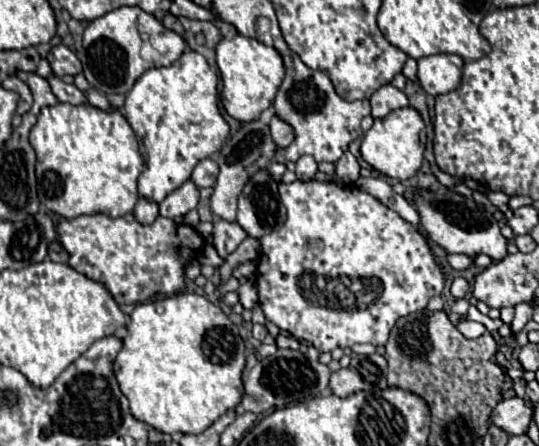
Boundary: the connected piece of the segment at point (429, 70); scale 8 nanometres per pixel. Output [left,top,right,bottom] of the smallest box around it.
[417,55,465,97]

